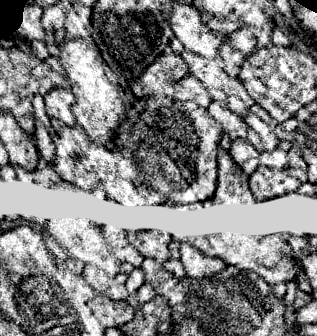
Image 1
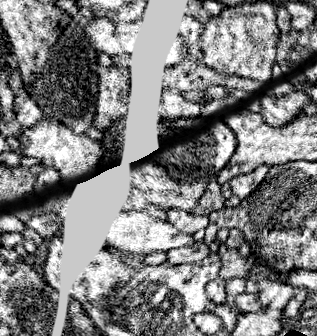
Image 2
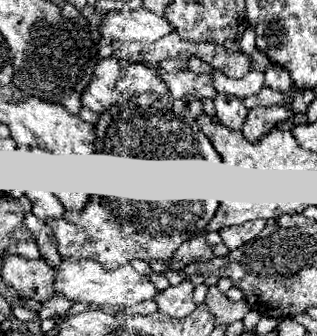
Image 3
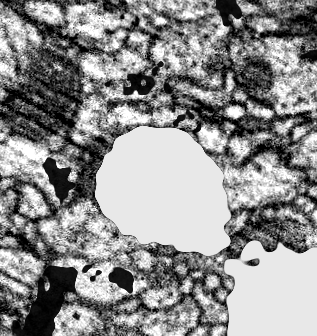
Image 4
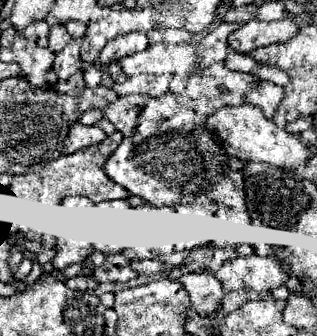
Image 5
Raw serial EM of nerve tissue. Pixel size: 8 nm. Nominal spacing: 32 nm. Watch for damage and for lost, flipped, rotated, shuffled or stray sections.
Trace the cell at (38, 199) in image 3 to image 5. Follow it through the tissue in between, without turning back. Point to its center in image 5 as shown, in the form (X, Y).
(268, 97)

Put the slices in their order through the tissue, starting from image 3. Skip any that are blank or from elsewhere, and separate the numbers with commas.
3, 4, 2, 1, 5

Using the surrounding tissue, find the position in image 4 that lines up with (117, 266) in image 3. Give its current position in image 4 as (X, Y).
(103, 262)

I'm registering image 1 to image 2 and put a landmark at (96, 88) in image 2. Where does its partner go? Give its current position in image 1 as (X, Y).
(151, 57)

